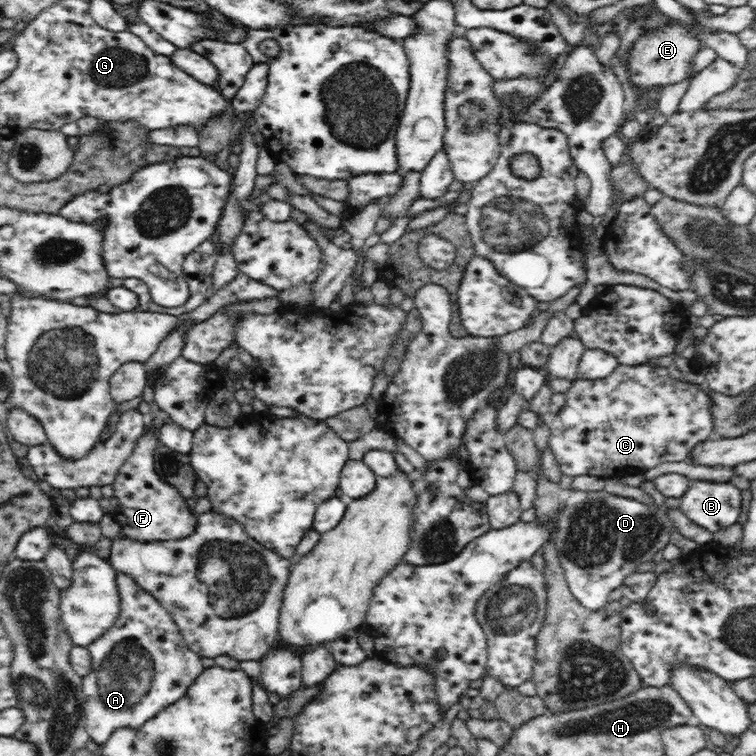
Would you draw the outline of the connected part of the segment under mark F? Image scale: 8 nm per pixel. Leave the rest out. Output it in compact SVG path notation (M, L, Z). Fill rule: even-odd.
M145 428L137 440L133 453L124 461L112 483L114 494L110 498L111 516L120 524L121 536L136 541L174 541L194 534L196 514L176 487L158 477L154 471L153 454L160 445L158 432Z

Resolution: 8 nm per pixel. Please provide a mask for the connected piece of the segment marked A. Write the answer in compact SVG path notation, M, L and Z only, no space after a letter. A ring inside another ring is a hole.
M120 572L117 574L120 614L101 637L85 646L90 653L93 672L83 678L82 689L86 700L82 710L86 715L86 731L90 735L90 740L101 746L117 728L139 729L166 706L179 701L186 694L189 686L194 684L194 680L205 670L202 657L185 644L178 625L162 604L130 576Z

